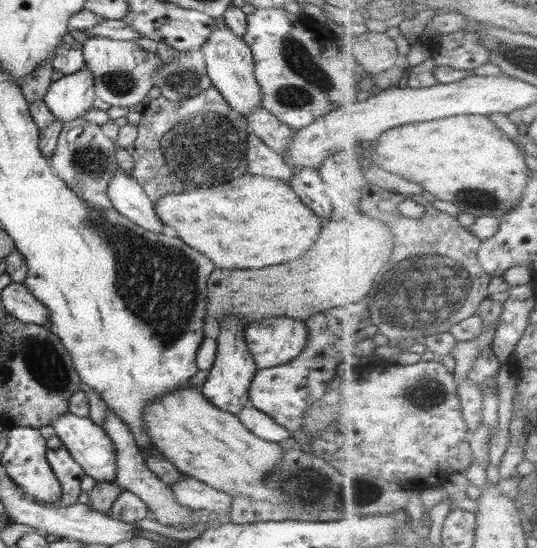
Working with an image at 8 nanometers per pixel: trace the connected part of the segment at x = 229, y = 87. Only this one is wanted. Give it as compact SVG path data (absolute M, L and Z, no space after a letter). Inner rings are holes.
M223 17L214 21L215 28L200 49L207 65L206 73L212 86L223 95L229 106L245 117L249 112L253 112L253 108L261 106L261 100L263 100L260 86L254 77L253 52L242 37L227 28Z

